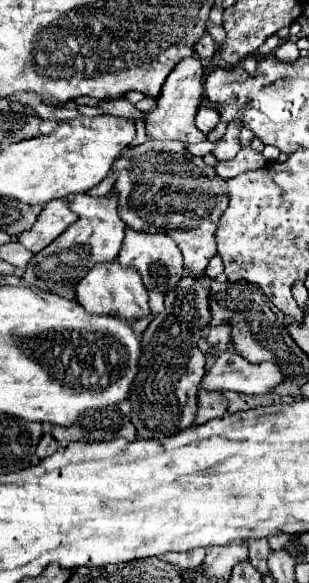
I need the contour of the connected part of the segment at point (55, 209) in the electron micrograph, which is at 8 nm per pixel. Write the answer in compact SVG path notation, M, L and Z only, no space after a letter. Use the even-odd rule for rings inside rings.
M68 199L50 201L40 211L32 231L22 233L18 241L32 253L38 253L46 245L50 245L60 233L64 233L74 221L78 221L78 215L68 207Z

